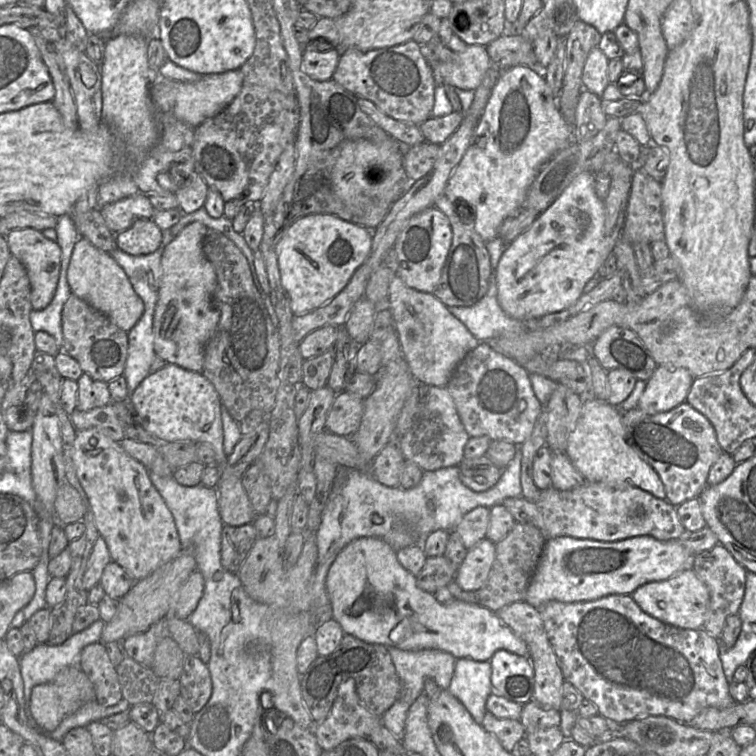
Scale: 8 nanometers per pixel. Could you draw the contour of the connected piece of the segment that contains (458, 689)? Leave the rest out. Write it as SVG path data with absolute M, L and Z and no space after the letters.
M457 659L454 675L448 688L448 691L465 706L480 725L487 712L487 698L494 691L491 674L492 668L489 661Z

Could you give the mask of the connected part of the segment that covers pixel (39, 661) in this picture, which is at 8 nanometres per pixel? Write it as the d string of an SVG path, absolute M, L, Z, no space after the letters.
M99 619L86 629L73 633L62 644L50 645L48 643L38 643L33 649L24 651L19 657L20 672L24 685L25 711L30 718L30 697L32 689L39 684L51 681L58 672L67 667L79 667L82 649L92 643L99 642L104 628L104 622Z

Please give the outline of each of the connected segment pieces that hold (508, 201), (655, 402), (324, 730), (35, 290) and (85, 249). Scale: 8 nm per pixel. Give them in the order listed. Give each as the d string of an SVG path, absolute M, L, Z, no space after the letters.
M525 65L507 68L493 86L470 145L452 173L444 194L453 203L466 203L471 207L475 231L487 243L498 235L504 220L513 217L523 207L530 186L546 162L573 139L574 127L562 116L558 100L546 83L545 71Z
M658 365L646 382L637 407L651 415L669 411L686 401L693 380L685 368Z
M352 678L344 680L327 718L316 723L313 732L318 744L330 750L352 738L369 738L372 731L382 724L382 717L368 710L356 692Z
M32 228L15 229L6 235L6 242L11 255L16 257L27 271L33 310L43 310L52 301L57 287L61 268L61 249L56 241L43 236L41 231Z
M79 237L74 245L67 270L67 282L72 294L105 314L125 332L130 331L143 314L144 303L123 269L109 253L96 248L83 237Z

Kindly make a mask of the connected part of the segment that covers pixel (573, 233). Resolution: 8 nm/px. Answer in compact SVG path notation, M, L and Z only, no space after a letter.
M578 174L556 200L538 215L532 225L503 252L496 268L497 299L510 317L525 322L567 310L583 294L586 283L598 274L602 264L602 241L605 233L605 204L595 190L595 174Z

